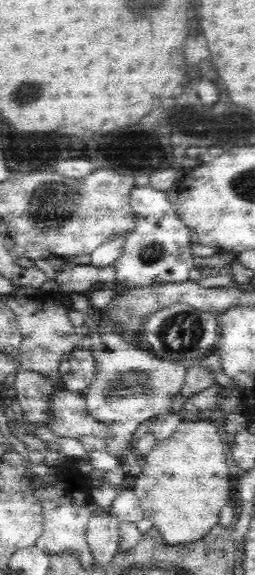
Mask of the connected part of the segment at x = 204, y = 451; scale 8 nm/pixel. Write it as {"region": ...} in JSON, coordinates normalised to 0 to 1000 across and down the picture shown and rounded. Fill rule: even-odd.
{"region":[[[745,725],[714,730],[663,763],[616,765],[592,786],[553,795],[557,817],[518,852],[655,948],[702,953],[773,941],[851,913],[859,889],[890,868],[914,868],[918,812],[882,791],[894,781],[851,751],[847,730]]]}

